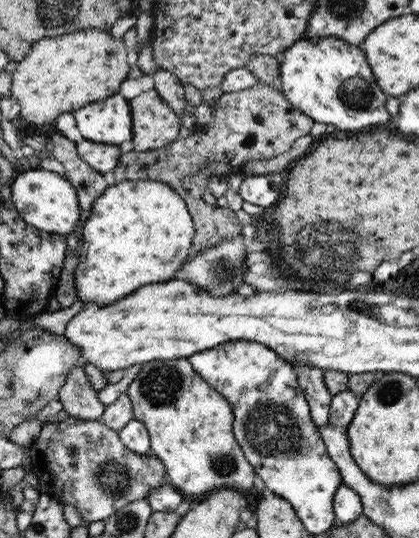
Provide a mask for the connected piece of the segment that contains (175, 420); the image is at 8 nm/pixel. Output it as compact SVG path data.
M188 359L175 360L152 360L151 362L142 363L141 370L134 376L134 379L128 384L126 393L131 399L134 419L141 420L149 429L151 448L155 452L155 456L163 461L169 484L179 489L184 495L205 495L221 489L235 489L237 492L247 493L253 488L253 478L255 478L255 470L251 464L247 462L246 456L243 456L241 447L234 437L234 411L230 401L226 399L217 389L214 389L200 374L195 372L193 365Z

